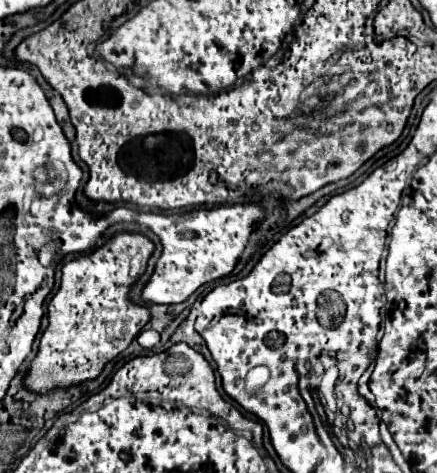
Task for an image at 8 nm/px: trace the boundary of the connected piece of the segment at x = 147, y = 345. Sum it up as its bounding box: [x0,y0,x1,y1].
[136,331,160,349]

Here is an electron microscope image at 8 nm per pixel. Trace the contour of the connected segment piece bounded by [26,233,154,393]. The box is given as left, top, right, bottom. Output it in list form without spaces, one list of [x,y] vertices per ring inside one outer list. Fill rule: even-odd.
[[[118,233],[94,253],[64,263],[60,289],[48,303],[48,319],[50,319],[48,329],[42,335],[40,351],[36,359],[28,367],[26,385],[30,389],[38,393],[46,393],[56,387],[70,387],[70,385],[94,379],[100,375],[106,361],[114,359],[118,353],[122,353],[130,345],[130,341],[140,333],[140,327],[146,325],[146,321],[150,319],[150,313],[146,307],[132,305],[128,301],[128,289],[144,273],[152,251],[154,251],[154,245],[144,235]]]

